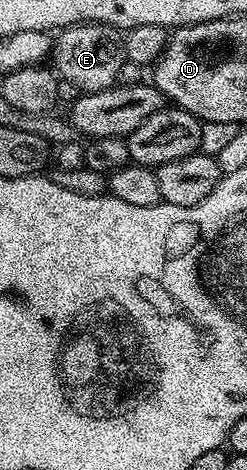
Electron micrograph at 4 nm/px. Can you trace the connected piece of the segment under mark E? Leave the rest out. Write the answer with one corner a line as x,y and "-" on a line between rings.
86,23
70,25
56,34
51,54
51,65
58,78
76,85
81,93
111,89
118,84
120,65
125,62
123,37
111,25

